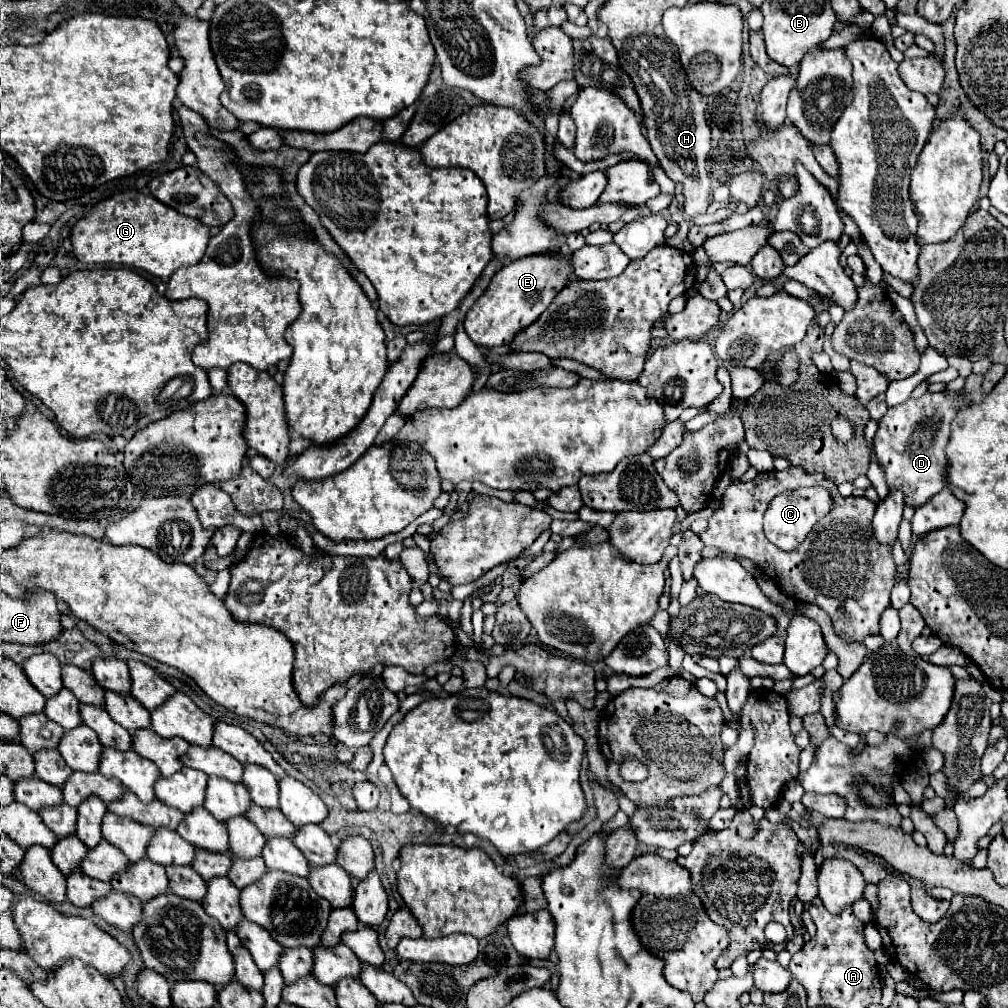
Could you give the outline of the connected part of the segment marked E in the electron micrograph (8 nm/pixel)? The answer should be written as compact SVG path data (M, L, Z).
M540 253L538 257L522 257L522 261L510 261L492 277L486 291L466 313L464 329L468 337L476 345L484 347L498 347L510 343L518 331L534 323L534 319L548 309L550 301L560 293L560 289L566 287L572 277L572 261L566 253L562 259L546 257L546 253Z

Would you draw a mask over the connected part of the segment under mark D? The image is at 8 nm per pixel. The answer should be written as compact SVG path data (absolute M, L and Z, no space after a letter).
M970 373L964 387L968 395L948 399L942 393L926 393L920 399L908 399L902 405L890 407L886 415L880 419L878 431L874 437L874 453L886 475L888 489L902 491L906 505L916 509L944 489L946 485L944 473L948 463L948 459L944 457L944 445L948 443L948 437L950 437L950 423L962 405L968 407L984 399L980 389L982 381L984 381L984 375Z

